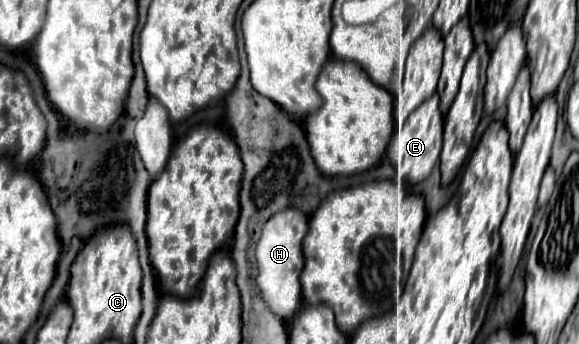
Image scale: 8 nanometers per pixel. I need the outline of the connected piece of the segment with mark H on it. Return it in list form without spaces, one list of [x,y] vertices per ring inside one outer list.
[[[286,207],[266,221],[262,237],[256,245],[256,259],[260,267],[258,287],[272,313],[276,313],[286,323],[290,323],[290,319],[294,317],[294,313],[300,309],[302,303],[300,271],[304,269],[304,257],[300,255],[300,243],[306,233],[308,233],[308,217],[296,207]]]

